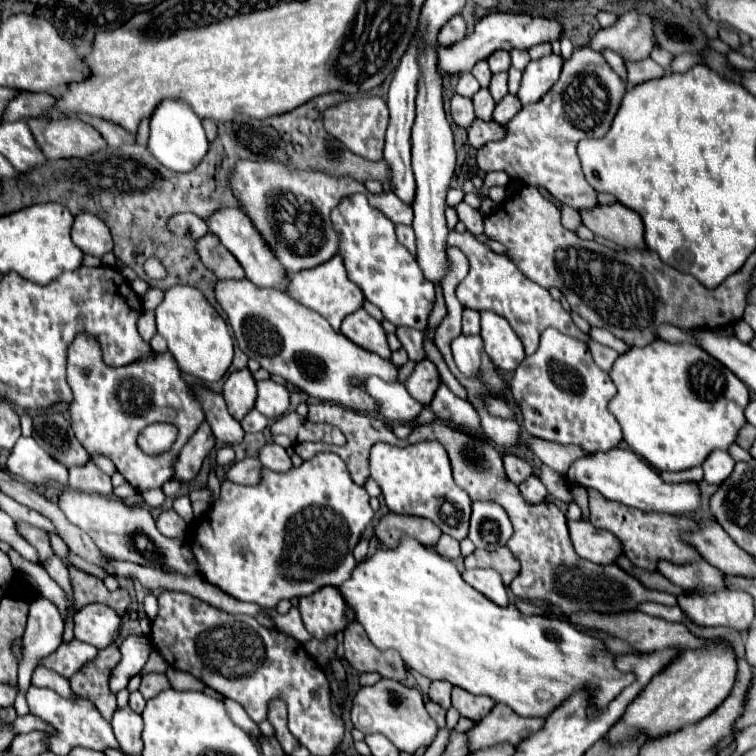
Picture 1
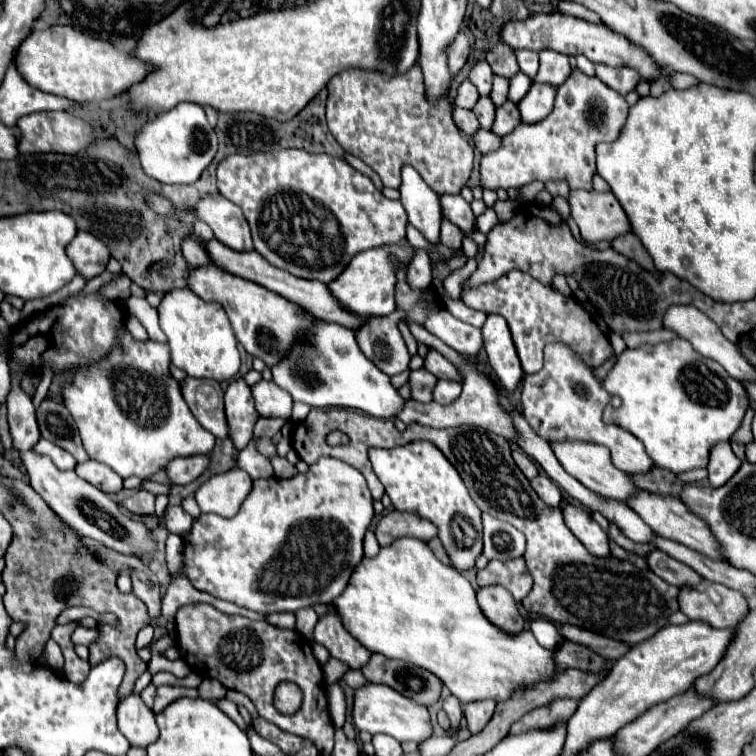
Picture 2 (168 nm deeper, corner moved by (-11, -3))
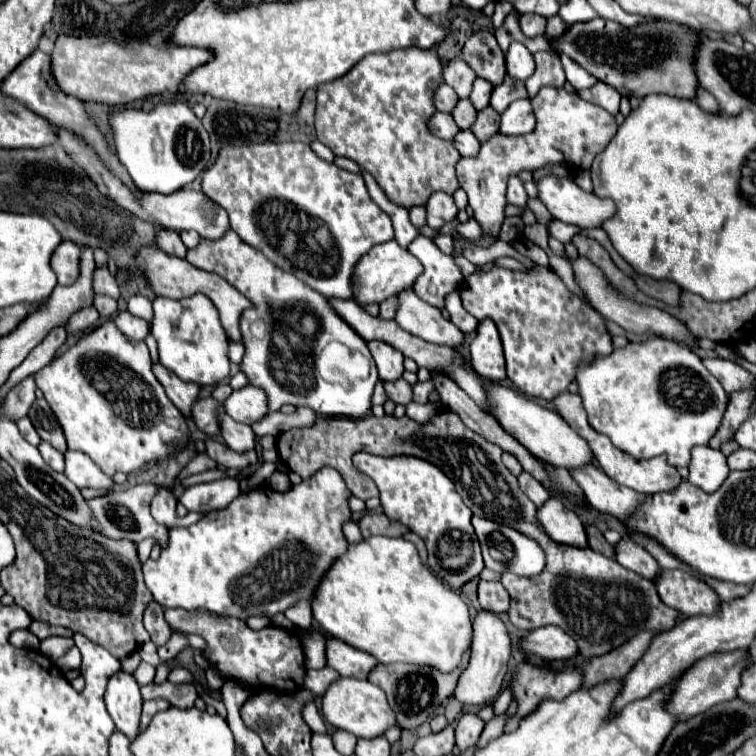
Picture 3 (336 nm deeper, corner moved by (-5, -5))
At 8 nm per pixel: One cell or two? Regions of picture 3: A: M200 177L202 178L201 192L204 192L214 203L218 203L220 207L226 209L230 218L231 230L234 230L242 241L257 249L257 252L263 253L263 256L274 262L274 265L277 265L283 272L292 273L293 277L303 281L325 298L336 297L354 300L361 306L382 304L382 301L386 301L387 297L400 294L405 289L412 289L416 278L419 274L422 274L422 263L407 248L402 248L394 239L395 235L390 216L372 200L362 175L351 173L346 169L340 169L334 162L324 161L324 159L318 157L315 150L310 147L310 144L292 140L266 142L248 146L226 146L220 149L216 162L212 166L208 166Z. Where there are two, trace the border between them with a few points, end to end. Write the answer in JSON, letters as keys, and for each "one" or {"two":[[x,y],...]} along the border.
{"A":{"two":[[393,239],[377,243],[353,266],[350,278],[353,299]]}}

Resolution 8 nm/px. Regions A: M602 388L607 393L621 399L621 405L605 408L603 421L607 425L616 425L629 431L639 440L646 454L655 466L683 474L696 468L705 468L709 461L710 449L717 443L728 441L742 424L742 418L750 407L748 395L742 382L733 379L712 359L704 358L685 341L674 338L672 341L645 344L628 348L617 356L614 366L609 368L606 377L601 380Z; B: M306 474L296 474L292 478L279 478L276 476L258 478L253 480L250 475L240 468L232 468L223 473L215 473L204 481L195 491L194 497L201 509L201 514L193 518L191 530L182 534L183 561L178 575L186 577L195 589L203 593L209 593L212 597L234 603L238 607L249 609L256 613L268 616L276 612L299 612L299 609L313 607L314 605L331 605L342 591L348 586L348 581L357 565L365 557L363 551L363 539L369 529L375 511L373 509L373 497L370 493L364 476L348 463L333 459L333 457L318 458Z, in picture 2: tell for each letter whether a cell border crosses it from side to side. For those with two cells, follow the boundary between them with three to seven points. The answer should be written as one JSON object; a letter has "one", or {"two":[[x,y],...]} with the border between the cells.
{"A":"one","B":{"two":[[253,480],[250,490],[233,515],[224,517],[215,513],[201,514]]}}

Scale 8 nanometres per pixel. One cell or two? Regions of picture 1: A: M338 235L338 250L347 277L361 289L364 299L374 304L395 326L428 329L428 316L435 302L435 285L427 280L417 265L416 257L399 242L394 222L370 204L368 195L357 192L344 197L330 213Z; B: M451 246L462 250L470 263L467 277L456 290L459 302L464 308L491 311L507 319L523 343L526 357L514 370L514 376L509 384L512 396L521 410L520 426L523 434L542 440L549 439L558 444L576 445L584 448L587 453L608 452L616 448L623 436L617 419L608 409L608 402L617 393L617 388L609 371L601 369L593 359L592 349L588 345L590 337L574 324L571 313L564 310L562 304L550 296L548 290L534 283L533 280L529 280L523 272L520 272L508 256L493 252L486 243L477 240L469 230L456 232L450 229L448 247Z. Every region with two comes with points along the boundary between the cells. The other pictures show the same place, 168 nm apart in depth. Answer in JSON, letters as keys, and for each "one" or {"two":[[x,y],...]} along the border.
{"A":"one","B":{"two":[[587,343],[550,326],[540,334],[536,350],[526,355]]}}

